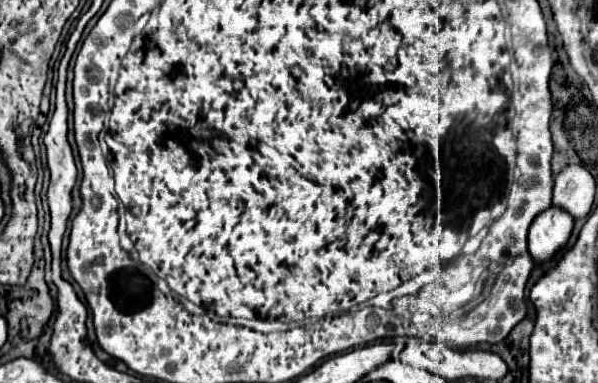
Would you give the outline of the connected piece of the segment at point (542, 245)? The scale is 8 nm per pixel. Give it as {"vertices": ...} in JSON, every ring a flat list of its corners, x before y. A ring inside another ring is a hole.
{"vertices":[[550,206,530,226,528,248,536,264,548,262,558,250,562,250,572,234,574,220,560,208]]}

